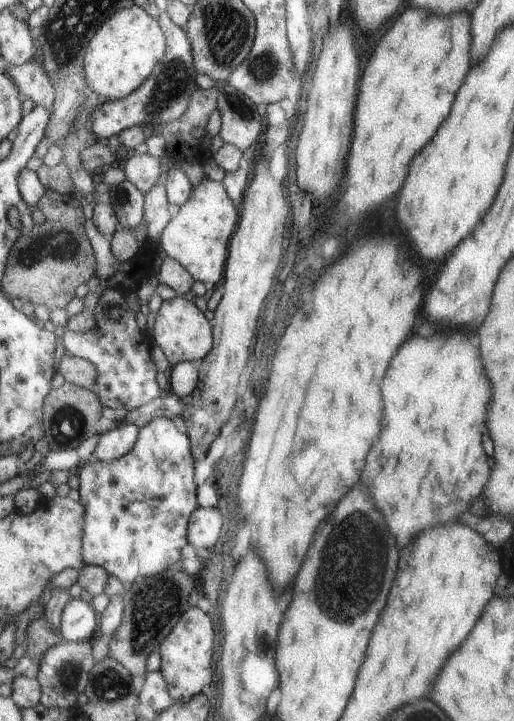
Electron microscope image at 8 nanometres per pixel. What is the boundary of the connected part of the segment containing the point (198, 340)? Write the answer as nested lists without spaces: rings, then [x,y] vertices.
[[[177,296],[162,301],[155,318],[151,341],[162,349],[171,367],[182,361],[199,363],[211,352],[212,328],[208,318],[202,314],[202,310],[194,302],[186,300],[184,296]]]

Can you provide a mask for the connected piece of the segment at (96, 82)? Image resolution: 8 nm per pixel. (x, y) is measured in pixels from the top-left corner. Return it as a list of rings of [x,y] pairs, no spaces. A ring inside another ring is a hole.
[[[134,5],[118,10],[95,33],[84,58],[89,91],[110,100],[126,98],[155,70],[156,62],[167,50],[167,37],[158,20],[146,10]]]

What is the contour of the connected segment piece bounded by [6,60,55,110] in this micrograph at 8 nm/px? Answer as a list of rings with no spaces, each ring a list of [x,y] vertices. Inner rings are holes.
[[[30,60],[20,66],[9,65],[6,73],[15,79],[16,86],[20,87],[20,92],[26,99],[30,98],[36,104],[42,104],[46,110],[53,107],[55,91],[45,77],[43,64]]]

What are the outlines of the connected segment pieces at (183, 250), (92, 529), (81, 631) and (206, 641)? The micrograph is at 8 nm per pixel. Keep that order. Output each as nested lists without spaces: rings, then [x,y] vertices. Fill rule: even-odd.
[[[204,179],[193,187],[186,202],[174,209],[173,217],[161,232],[160,245],[167,256],[179,262],[194,278],[207,284],[216,284],[226,276],[226,258],[230,256],[228,244],[236,230],[238,212],[227,193],[227,187],[219,181]]]
[[[166,417],[153,418],[140,428],[136,444],[121,458],[113,462],[83,461],[79,470],[79,502],[87,510],[83,538],[83,558],[87,565],[97,565],[129,585],[140,578],[160,574],[171,568],[170,564],[178,563],[182,548],[189,543],[186,542],[188,519],[192,510],[198,508],[196,484],[192,478],[194,460],[188,436]]]
[[[80,597],[66,604],[61,615],[60,635],[65,642],[93,640],[96,630],[96,614],[90,604]]]
[[[189,607],[160,646],[161,667],[168,692],[176,704],[186,704],[198,696],[206,684],[212,682],[212,656],[214,656],[214,622],[201,608]]]

